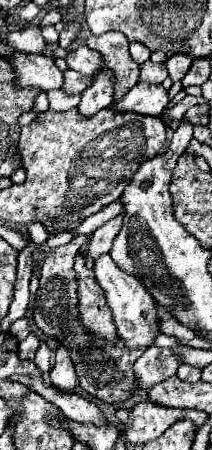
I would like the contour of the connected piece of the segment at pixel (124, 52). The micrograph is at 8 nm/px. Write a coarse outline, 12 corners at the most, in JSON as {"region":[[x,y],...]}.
{"region":[[123,33],[91,35],[87,45],[117,75],[115,93],[139,81],[139,63]]}

